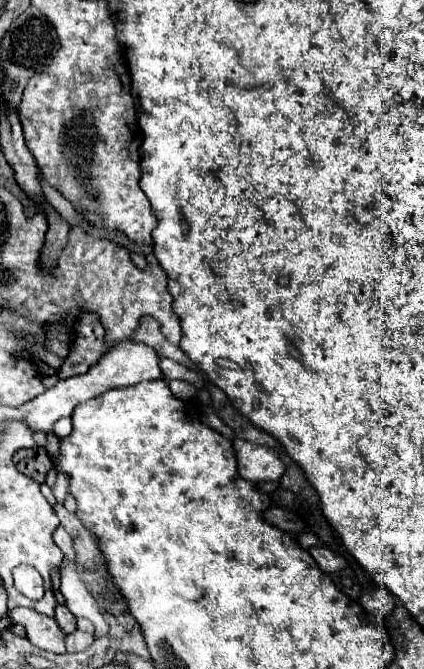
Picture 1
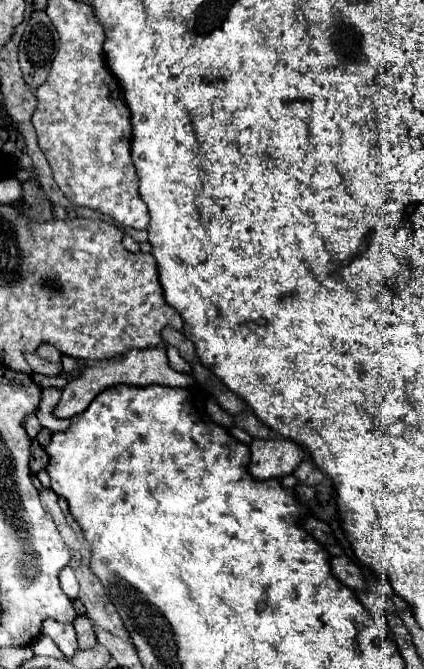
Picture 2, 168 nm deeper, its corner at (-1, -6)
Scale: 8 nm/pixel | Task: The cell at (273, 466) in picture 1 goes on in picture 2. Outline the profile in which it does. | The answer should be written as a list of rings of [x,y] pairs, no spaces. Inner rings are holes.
[[[252,440],[248,472],[256,480],[288,476],[302,456],[302,448],[292,440]]]

